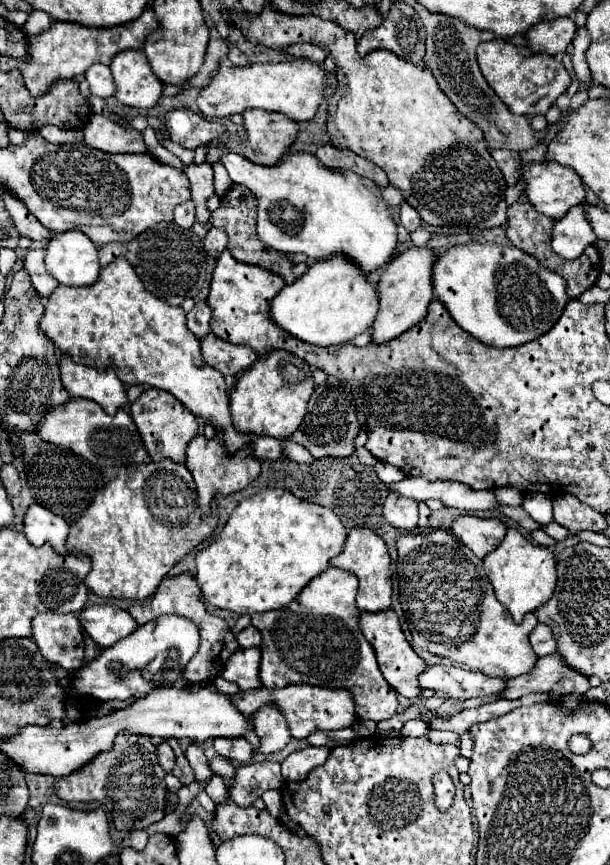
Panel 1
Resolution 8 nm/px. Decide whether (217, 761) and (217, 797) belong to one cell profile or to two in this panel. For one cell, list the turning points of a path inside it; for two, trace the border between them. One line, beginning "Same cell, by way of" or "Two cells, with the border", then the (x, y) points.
Two cells, with the border (213, 774), (218, 774), (218, 776), (222, 777), (222, 780), (224, 780), (224, 784), (226, 785), (226, 788), (228, 790)

